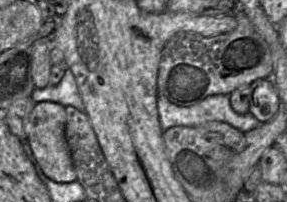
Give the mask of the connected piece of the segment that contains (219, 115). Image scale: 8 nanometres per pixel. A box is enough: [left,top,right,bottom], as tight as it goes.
[157,92,262,133]

